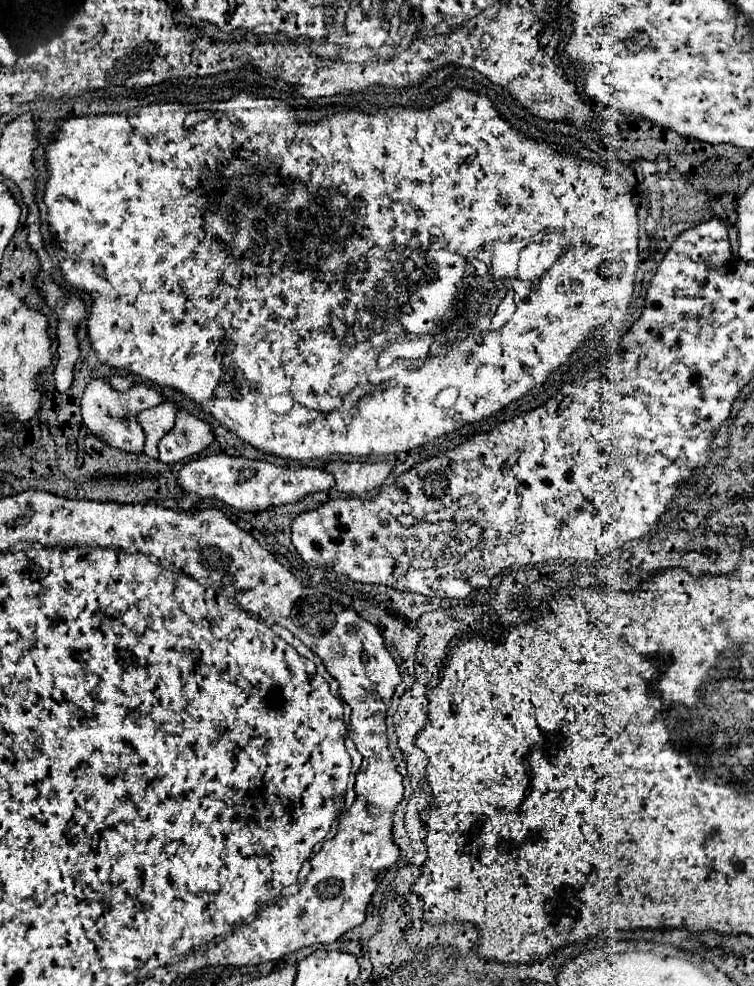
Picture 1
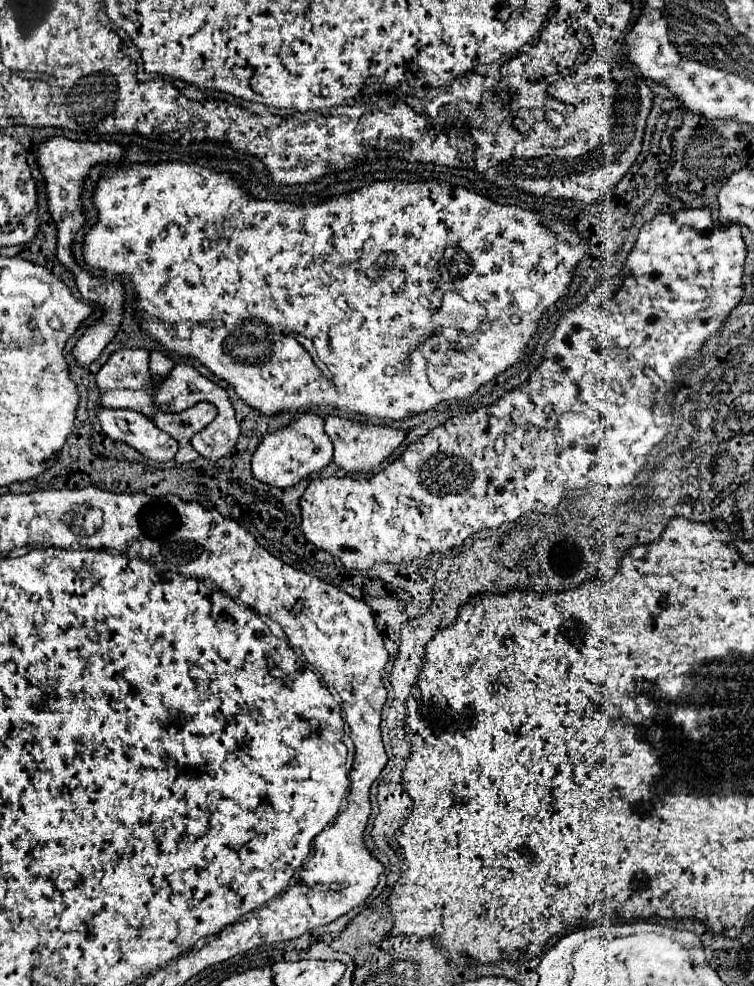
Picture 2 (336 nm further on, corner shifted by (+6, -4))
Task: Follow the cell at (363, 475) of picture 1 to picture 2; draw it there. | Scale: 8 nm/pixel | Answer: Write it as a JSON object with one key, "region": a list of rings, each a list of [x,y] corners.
{"region":[[[328,416],[324,430],[334,444],[334,464],[348,474],[352,474],[352,472],[364,474],[364,472],[370,472],[372,468],[378,468],[380,462],[386,460],[406,438],[406,432],[400,432],[396,428],[358,424],[352,420],[338,418],[338,416]]]}

